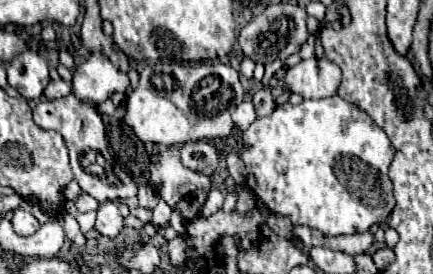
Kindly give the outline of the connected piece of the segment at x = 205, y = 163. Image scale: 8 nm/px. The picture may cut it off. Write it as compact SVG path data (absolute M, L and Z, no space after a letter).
M194 141L194 143L186 143L180 147L180 155L182 155L182 163L198 173L204 173L208 177L212 177L212 173L218 167L218 151L212 143L208 141Z

